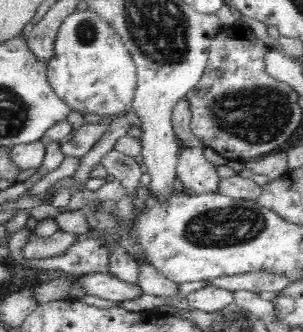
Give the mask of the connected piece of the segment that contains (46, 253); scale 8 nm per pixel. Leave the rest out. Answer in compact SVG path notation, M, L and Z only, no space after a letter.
M30 217L26 223L26 229L30 232L30 240L22 247L25 259L45 259L63 255L65 250L79 241L79 236L58 230L54 235L43 238L35 233L38 221Z

